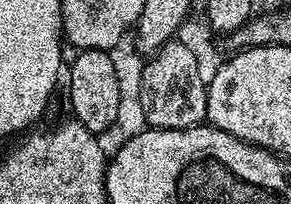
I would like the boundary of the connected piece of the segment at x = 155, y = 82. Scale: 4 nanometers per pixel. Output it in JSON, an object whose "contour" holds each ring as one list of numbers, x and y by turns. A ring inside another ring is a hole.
{"contour":[[171,40,151,62,145,63,141,76,140,100,147,125,160,130,183,130,201,125,207,112,206,84,200,80,196,57,191,50]]}

